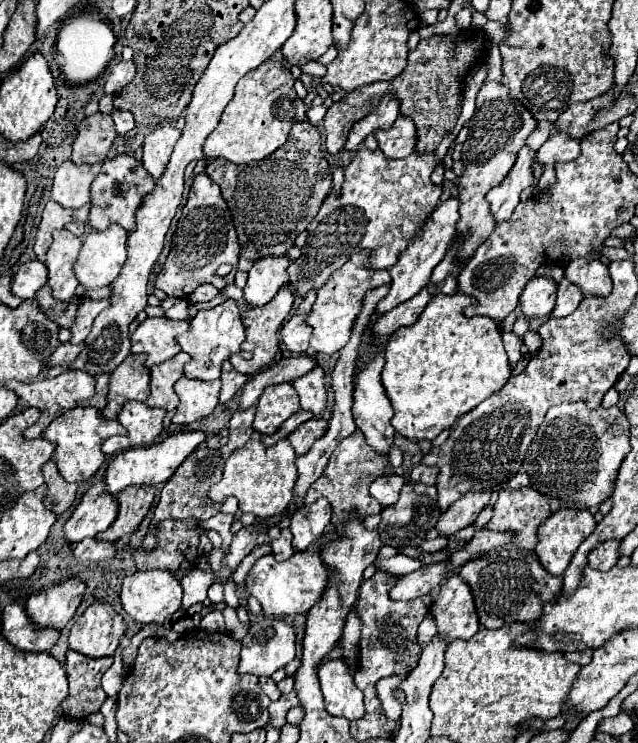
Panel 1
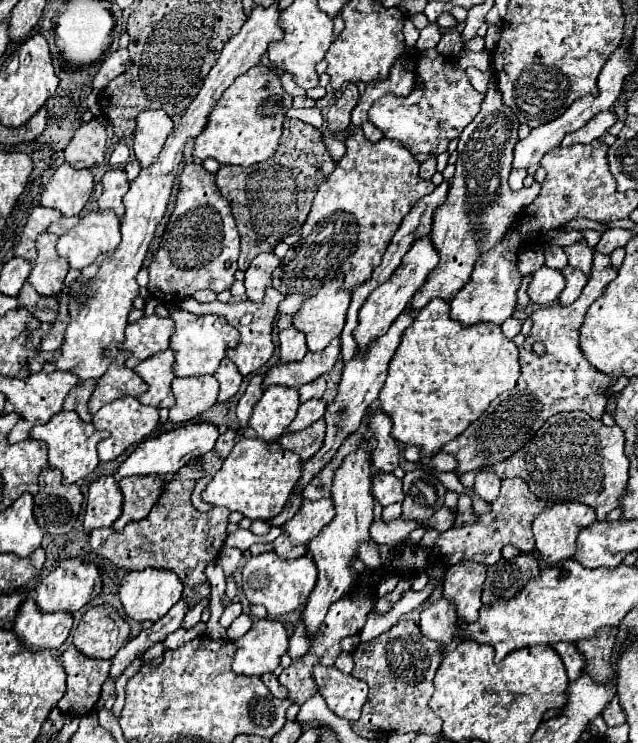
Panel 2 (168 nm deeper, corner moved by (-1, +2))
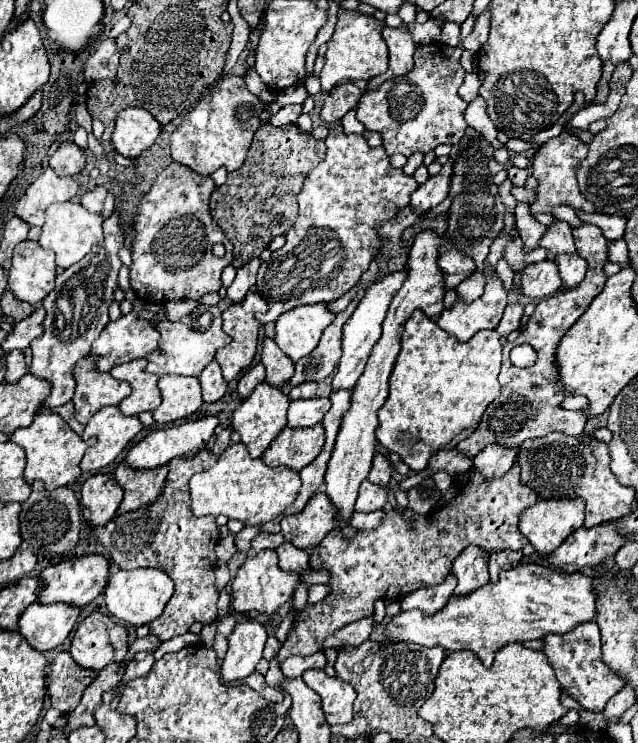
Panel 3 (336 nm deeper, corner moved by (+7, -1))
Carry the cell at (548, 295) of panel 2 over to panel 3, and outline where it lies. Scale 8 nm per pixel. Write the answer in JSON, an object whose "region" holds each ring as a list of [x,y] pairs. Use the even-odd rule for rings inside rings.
{"region":[[[542,260],[530,264],[522,270],[522,294],[528,298],[548,298],[562,288],[562,278],[558,274],[558,266],[552,260]]]}

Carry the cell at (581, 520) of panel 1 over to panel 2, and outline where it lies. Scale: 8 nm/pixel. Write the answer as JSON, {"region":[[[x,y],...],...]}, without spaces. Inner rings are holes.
{"region":[[[556,503],[552,507],[548,507],[546,511],[542,511],[534,523],[532,523],[532,531],[534,531],[534,539],[536,539],[536,549],[540,553],[540,557],[544,559],[546,565],[558,565],[560,561],[570,559],[576,553],[576,537],[578,533],[592,525],[596,521],[596,513],[592,511],[592,507],[584,507],[582,503]]]}

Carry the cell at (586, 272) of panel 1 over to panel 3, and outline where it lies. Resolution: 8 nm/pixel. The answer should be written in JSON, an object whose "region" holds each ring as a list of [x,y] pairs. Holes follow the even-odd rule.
{"region":[[[556,220],[554,224],[550,224],[544,232],[544,236],[540,238],[538,246],[546,248],[548,252],[548,260],[554,260],[558,254],[564,254],[564,252],[576,252],[576,246],[574,246],[574,238],[572,238],[572,228],[568,222],[562,222],[562,220]]]}

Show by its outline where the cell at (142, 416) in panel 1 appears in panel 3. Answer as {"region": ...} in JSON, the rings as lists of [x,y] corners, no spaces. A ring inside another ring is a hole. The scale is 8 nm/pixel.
{"region":[[[106,406],[98,410],[82,434],[82,440],[96,438],[96,444],[86,450],[80,462],[82,472],[96,472],[112,464],[142,428],[144,426],[136,416],[120,414],[118,406]]]}

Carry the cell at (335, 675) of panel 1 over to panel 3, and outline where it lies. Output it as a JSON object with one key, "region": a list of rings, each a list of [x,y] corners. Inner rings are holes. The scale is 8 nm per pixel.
{"region":[[[308,670],[304,672],[302,680],[322,698],[322,710],[330,726],[352,720],[352,704],[356,698],[352,686],[336,676],[326,676],[324,670]]]}

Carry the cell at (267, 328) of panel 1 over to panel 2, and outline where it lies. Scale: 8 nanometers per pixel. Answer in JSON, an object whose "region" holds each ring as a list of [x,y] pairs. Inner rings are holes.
{"region":[[[268,287],[264,301],[260,303],[252,303],[252,301],[238,301],[238,303],[220,303],[220,301],[212,301],[212,303],[198,303],[196,299],[188,297],[186,301],[180,303],[180,307],[184,307],[190,313],[216,313],[216,315],[224,315],[238,331],[240,331],[240,341],[236,345],[236,349],[228,349],[226,357],[232,359],[238,367],[238,371],[242,375],[250,375],[254,371],[258,371],[260,367],[264,367],[268,363],[268,359],[274,353],[274,343],[272,343],[272,325],[278,317],[278,305],[284,301],[284,295],[280,291],[276,291],[274,287]]]}

